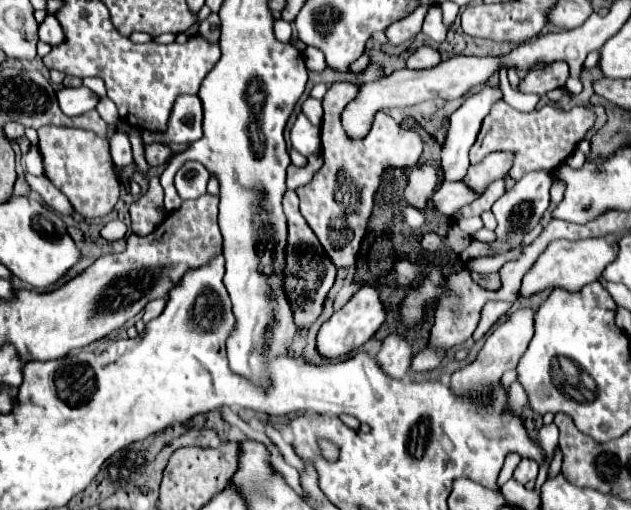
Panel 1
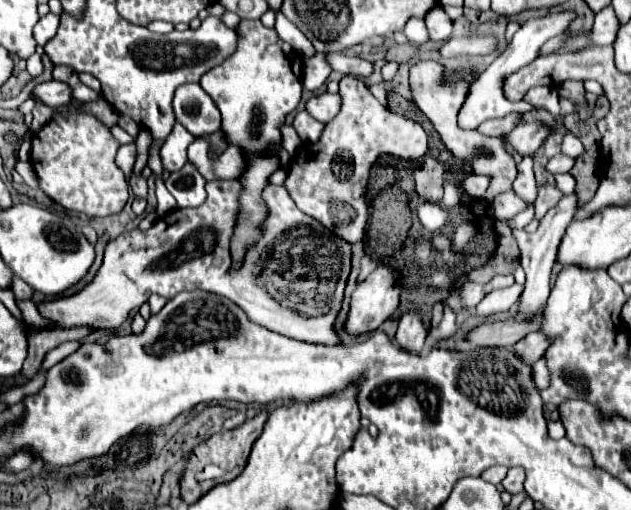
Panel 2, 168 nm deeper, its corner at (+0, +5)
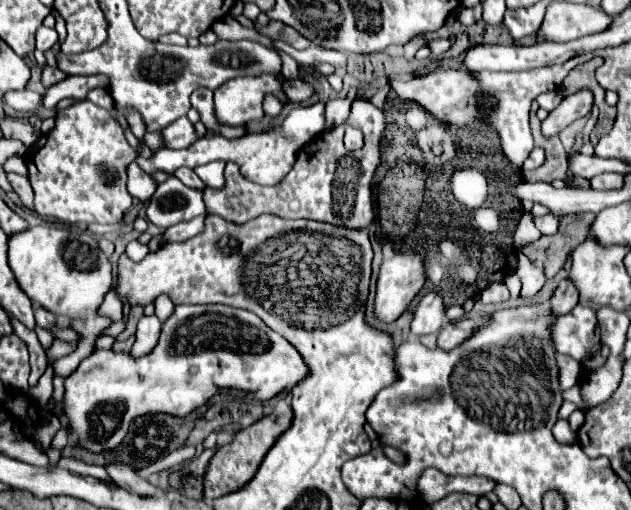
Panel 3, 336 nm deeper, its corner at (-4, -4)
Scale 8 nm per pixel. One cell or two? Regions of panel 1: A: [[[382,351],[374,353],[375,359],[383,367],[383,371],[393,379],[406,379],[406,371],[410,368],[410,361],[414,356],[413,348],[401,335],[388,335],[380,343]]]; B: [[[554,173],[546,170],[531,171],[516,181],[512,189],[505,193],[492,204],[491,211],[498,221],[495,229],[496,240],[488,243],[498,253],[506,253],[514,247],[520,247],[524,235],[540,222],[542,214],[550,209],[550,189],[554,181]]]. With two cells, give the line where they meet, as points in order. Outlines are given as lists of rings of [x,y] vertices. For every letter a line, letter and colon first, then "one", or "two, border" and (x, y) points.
A: one
B: one

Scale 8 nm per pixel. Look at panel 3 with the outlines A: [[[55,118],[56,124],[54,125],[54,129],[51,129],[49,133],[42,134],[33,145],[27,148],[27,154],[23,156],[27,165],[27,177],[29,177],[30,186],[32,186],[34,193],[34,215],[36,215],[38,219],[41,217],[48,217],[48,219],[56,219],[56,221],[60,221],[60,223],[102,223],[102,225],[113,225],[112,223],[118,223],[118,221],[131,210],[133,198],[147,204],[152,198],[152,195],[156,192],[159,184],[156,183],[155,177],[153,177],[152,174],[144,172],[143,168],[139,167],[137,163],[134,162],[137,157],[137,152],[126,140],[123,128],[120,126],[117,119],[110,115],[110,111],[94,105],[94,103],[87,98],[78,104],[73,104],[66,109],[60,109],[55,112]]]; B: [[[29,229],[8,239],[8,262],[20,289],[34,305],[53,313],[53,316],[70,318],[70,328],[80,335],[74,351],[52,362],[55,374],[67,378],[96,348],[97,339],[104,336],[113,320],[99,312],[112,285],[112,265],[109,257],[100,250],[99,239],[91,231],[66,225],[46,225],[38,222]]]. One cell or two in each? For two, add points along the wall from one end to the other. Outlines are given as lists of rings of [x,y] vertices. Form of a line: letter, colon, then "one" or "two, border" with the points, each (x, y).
A: two, border (133, 162), (126, 167), (126, 187), (132, 198)
B: one

